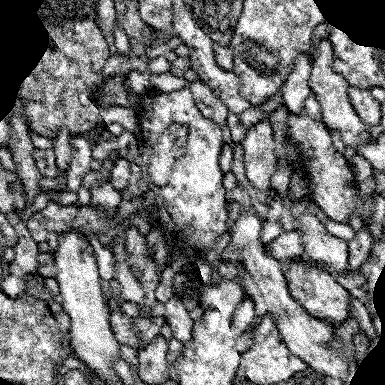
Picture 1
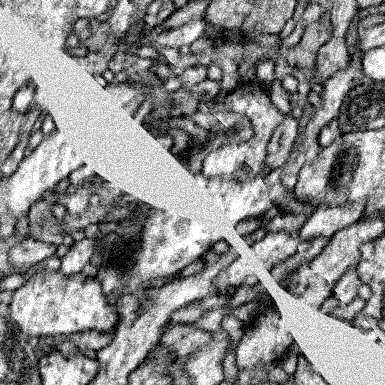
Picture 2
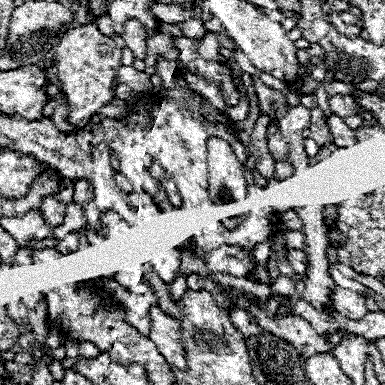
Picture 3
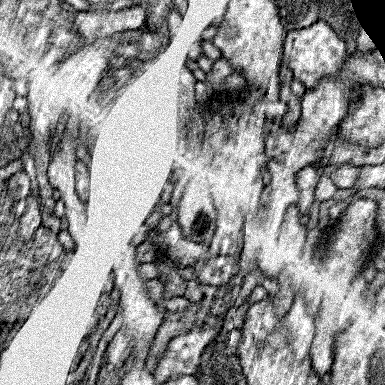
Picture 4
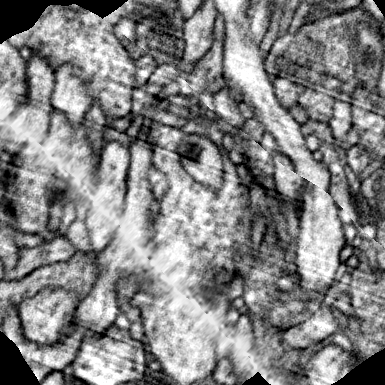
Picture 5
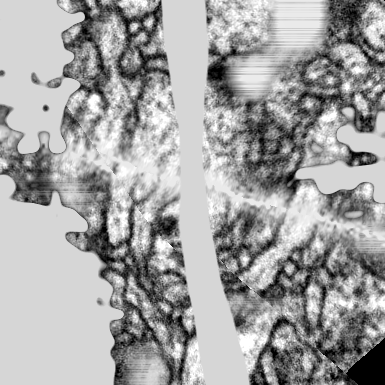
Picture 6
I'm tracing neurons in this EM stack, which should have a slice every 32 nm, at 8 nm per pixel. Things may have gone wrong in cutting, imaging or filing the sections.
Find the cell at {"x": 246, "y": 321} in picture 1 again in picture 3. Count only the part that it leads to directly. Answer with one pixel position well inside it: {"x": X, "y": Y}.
{"x": 59, "y": 116}

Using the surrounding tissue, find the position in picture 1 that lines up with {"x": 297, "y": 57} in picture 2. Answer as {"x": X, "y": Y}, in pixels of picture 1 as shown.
{"x": 139, "y": 44}

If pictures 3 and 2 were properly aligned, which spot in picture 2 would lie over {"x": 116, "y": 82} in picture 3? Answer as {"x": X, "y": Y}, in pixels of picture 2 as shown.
{"x": 78, "y": 276}

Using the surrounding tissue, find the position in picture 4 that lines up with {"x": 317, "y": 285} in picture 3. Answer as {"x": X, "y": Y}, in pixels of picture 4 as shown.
{"x": 142, "y": 315}

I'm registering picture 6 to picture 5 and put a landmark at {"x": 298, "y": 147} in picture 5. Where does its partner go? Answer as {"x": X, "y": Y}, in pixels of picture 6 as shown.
{"x": 276, "y": 261}

